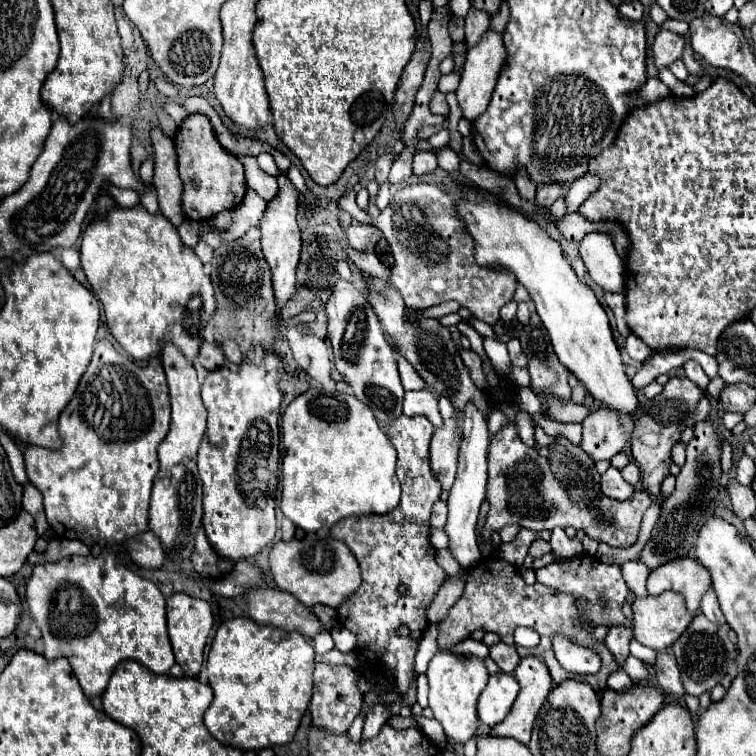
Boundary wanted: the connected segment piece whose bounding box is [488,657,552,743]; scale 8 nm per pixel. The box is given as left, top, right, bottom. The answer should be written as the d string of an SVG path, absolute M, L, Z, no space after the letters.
M536 657L522 659L514 671L514 677L520 683L520 693L506 719L494 725L488 733L492 733L492 737L514 737L520 743L528 743L534 717L552 689L552 677L546 665Z

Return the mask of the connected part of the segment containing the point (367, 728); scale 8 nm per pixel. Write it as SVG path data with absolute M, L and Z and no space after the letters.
M376 705L374 709L370 709L370 713L366 715L366 721L364 721L362 739L368 741L368 739L376 737L388 719L390 719L390 713L388 713L386 705Z

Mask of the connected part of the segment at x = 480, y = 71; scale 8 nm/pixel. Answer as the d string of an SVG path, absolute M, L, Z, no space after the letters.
M498 31L484 33L480 43L466 53L466 63L462 69L462 81L456 89L456 95L458 95L458 103L462 107L463 117L468 121L474 121L486 111L486 107L492 99L494 87L496 87L498 75L502 73L506 61L508 61L508 51L504 49L504 41L502 41L502 35Z

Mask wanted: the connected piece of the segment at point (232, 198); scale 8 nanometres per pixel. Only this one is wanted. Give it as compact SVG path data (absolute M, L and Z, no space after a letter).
M196 113L190 115L184 125L178 129L174 137L174 145L178 151L178 169L184 183L184 215L192 221L204 221L214 217L224 209L234 209L244 193L246 193L246 179L244 167L236 155L228 153L216 139L212 131L212 123L208 117Z

